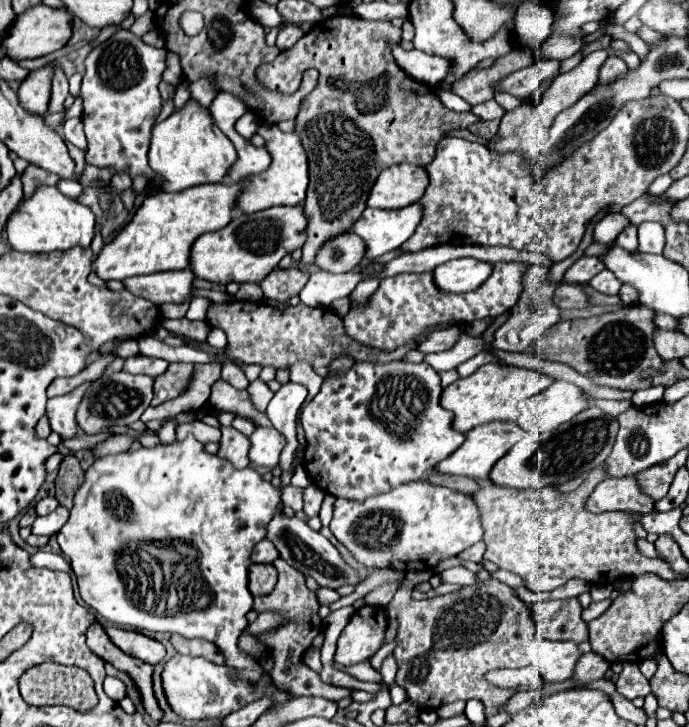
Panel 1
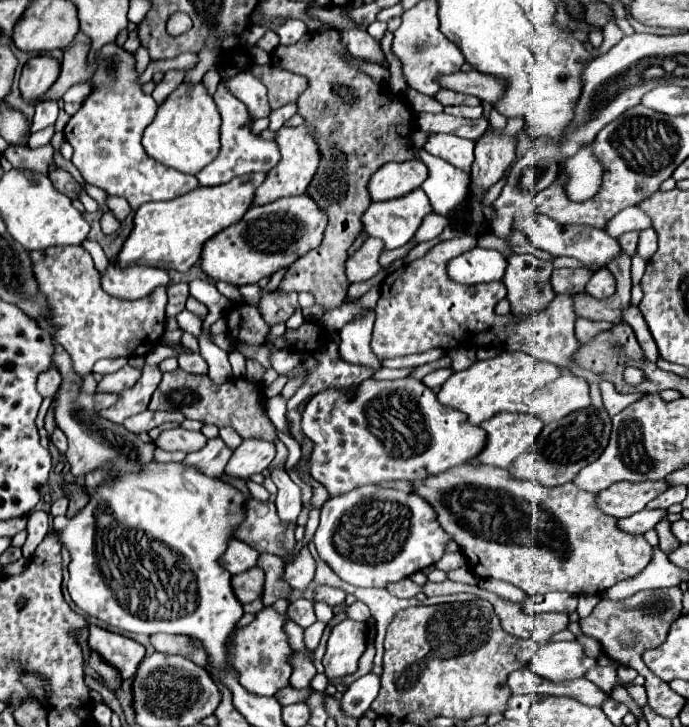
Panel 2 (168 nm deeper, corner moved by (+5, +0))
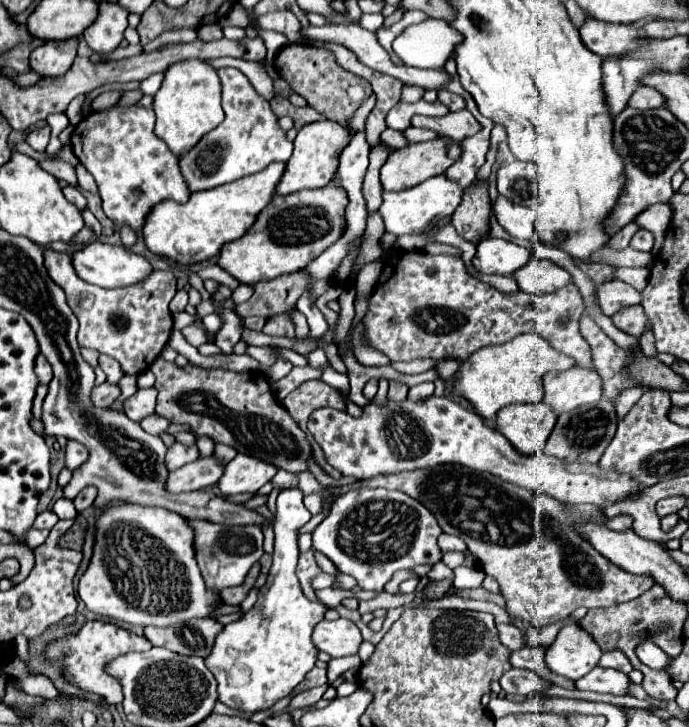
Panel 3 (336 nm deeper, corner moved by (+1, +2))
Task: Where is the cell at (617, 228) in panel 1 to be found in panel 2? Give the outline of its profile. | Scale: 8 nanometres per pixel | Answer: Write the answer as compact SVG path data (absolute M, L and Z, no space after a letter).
M629 207L629 209L623 209L621 213L617 213L607 225L605 225L605 231L611 235L611 237L619 237L627 231L643 231L651 227L651 221L649 217L637 209L637 207Z

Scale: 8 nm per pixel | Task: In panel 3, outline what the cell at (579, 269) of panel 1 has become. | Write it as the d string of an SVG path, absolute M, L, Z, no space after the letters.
M531 259L525 267L515 271L511 277L517 281L519 291L531 295L545 295L557 291L565 287L571 279L571 275L565 269L557 267L551 261L539 261L539 259Z

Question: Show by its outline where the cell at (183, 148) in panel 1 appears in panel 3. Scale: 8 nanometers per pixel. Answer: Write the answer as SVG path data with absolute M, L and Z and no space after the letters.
M187 59L169 65L161 89L153 97L153 111L157 117L155 133L175 155L181 155L183 151L187 151L187 147L193 147L199 137L203 137L223 121L221 81L217 71L203 59Z

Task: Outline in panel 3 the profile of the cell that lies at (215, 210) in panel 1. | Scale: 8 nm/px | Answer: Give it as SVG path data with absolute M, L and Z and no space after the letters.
M271 163L259 173L241 177L223 187L191 193L187 203L163 201L153 207L143 227L143 239L151 253L165 255L183 265L195 265L209 257L217 257L225 243L231 243L245 235L255 223L257 215L271 203L275 187L285 171L285 163Z

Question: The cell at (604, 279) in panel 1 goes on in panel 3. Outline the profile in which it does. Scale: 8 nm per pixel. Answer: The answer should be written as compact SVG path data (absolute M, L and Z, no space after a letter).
M615 281L615 283L603 283L599 287L599 305L601 305L601 311L607 315L607 317L613 317L615 313L619 313L621 309L625 307L631 307L631 305L639 305L643 301L641 293L637 289L633 289L631 285L623 283L623 281Z

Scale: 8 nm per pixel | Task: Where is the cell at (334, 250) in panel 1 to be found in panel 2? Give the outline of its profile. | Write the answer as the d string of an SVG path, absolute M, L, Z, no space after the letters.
M369 237L363 241L363 245L353 255L347 257L345 275L347 275L349 283L367 281L381 269L381 265L379 265L381 249L383 249L383 241Z

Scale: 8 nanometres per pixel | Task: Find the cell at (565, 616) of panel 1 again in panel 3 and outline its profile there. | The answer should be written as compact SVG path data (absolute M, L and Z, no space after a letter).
M499 625L499 641L501 641L509 651L517 651L517 649L525 647L523 631L517 629L515 625Z

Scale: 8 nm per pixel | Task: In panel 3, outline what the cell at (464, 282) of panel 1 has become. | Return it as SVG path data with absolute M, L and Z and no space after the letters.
M485 237L477 245L473 265L481 273L511 275L531 259L531 251L505 239Z

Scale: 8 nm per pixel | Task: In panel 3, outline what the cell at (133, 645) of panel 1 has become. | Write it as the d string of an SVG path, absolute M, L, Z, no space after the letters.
M87 621L77 633L71 633L63 639L57 639L53 643L49 643L43 649L43 657L47 661L47 665L59 665L65 679L87 691L87 693L95 693L101 699L105 699L105 703L109 705L119 705L123 701L123 691L119 687L119 683L115 683L115 679L107 677L107 673L103 671L107 659L113 659L115 655L125 655L129 651L149 651L153 645L145 639L139 637L115 623L109 621Z

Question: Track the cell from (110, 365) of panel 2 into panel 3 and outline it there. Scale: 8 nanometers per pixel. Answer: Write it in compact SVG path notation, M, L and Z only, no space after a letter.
M99 355L99 365L103 365L103 373L107 375L107 381L109 381L109 383L117 383L117 381L123 377L121 367L119 367L119 363L117 363L113 357L109 357L109 355Z

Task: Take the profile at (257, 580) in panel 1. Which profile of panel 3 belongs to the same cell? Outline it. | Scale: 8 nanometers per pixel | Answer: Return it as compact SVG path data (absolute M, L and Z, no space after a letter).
M255 563L255 565L251 567L251 571L247 573L243 585L231 587L231 589L227 589L227 591L221 591L221 593L219 593L221 603L227 603L227 605L239 605L239 603L247 597L247 593L251 591L251 587L255 585L255 579L257 579L257 575L259 575L259 569L261 569L261 565Z

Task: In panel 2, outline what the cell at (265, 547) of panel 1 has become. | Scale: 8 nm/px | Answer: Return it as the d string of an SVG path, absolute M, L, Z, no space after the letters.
M231 539L225 555L221 557L221 563L231 575L237 575L255 567L257 559L259 559L259 553L253 547L249 547L239 539Z

